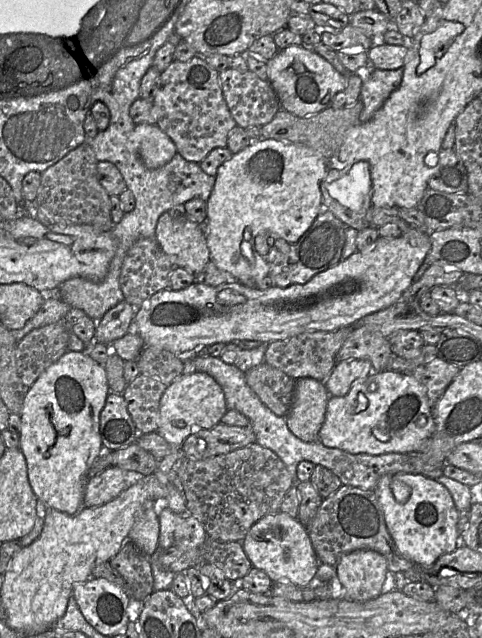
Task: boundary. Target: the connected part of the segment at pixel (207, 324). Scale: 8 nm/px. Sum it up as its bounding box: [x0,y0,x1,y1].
[128,228,431,361]

